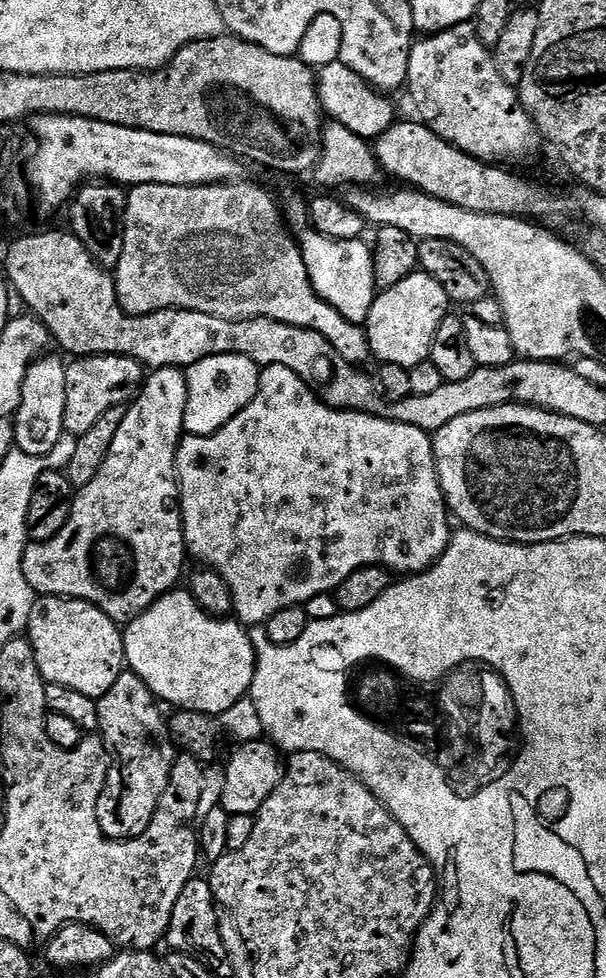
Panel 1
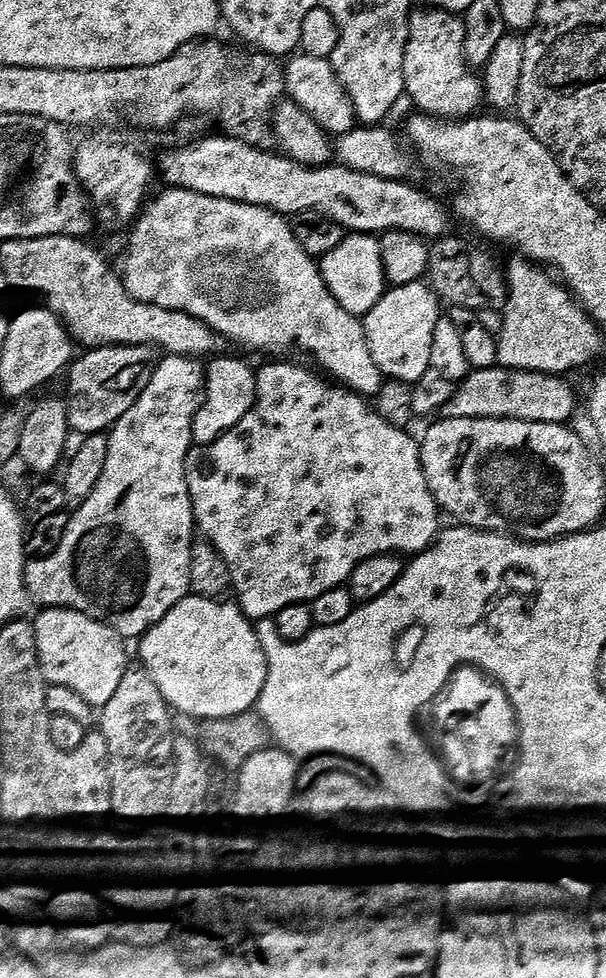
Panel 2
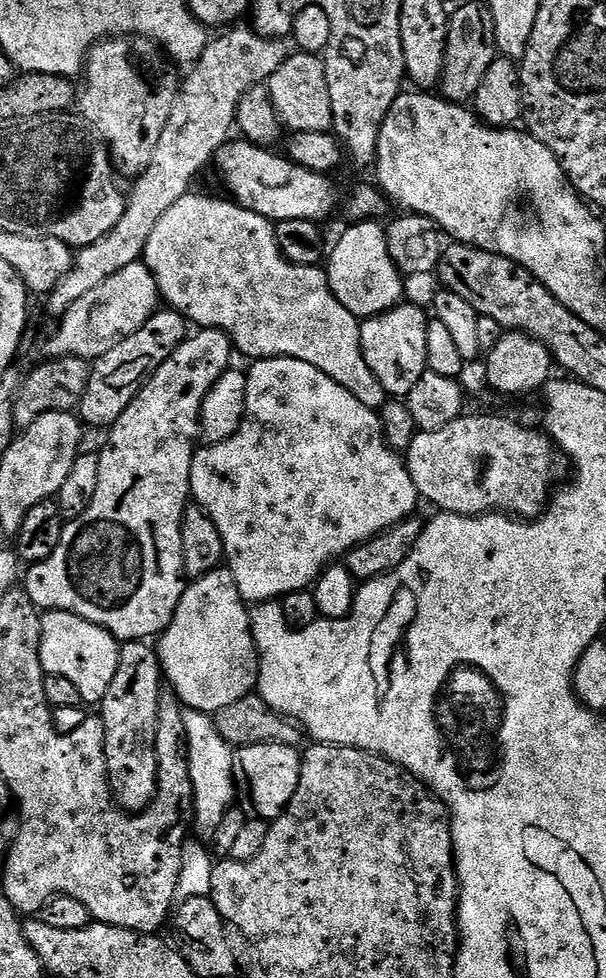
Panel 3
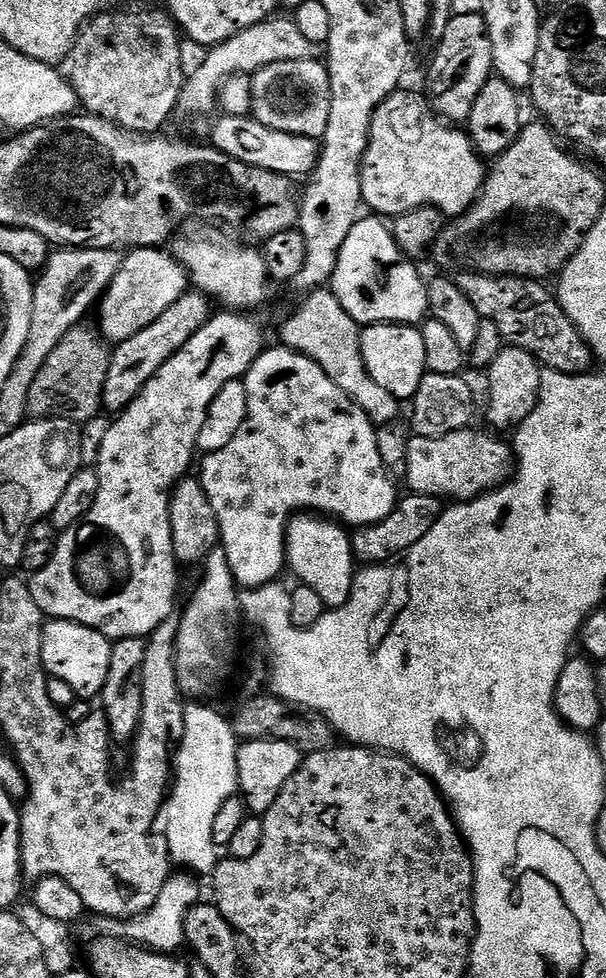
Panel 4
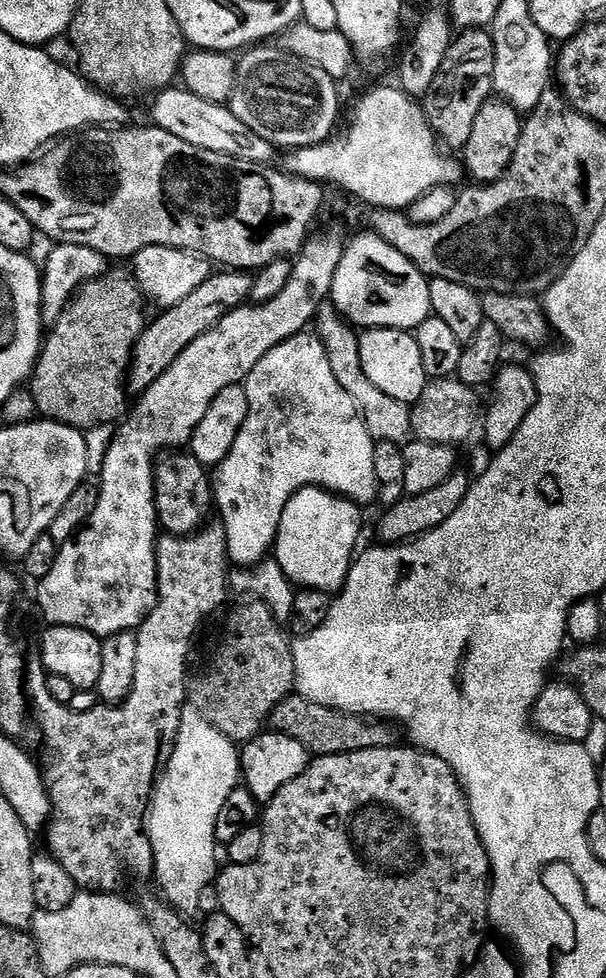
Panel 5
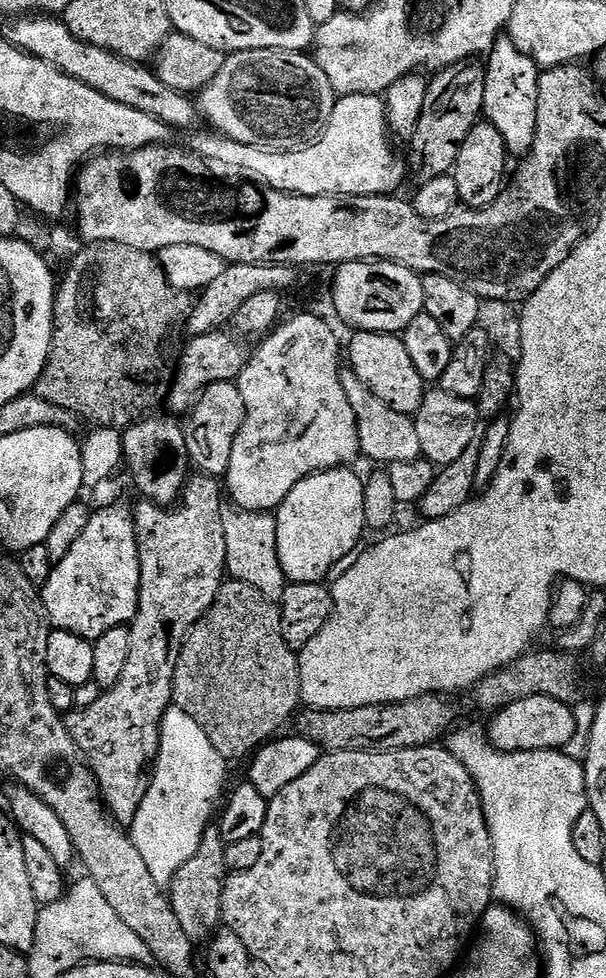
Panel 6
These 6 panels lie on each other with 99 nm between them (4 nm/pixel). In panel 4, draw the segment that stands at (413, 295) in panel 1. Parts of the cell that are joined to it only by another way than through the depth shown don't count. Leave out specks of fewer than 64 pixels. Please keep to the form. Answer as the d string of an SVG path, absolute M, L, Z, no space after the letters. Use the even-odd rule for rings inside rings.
M369 324L361 331L362 362L378 386L390 390L401 402L411 401L422 386L422 378L428 372L426 366L426 345L422 342L420 328L411 324Z

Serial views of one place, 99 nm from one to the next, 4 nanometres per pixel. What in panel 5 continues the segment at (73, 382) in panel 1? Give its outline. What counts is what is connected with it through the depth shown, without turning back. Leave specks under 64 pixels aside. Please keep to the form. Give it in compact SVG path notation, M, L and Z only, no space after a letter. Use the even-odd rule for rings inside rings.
M220 270L209 276L206 282L202 282L202 286L194 290L194 294L182 298L182 302L172 308L164 308L161 316L145 327L134 346L132 363L128 365L127 391L142 394L147 388L154 386L154 382L158 382L158 378L162 378L162 374L166 374L166 370L174 366L174 358L178 358L178 354L182 354L182 350L186 350L186 346L190 346L194 338L206 334L206 330L226 318L226 314L249 303L251 295L252 276L247 271Z

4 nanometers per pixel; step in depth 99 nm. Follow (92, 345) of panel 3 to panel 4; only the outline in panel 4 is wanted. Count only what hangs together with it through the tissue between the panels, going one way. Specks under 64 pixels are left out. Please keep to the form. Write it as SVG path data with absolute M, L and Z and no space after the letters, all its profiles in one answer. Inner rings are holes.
M157 246L132 248L129 253L124 256L118 274L114 274L114 282L110 282L98 304L98 332L108 342L119 342L138 334L138 330L146 330L146 326L162 318L162 313L170 310L170 306L174 306L190 288L188 271L176 261L171 251Z

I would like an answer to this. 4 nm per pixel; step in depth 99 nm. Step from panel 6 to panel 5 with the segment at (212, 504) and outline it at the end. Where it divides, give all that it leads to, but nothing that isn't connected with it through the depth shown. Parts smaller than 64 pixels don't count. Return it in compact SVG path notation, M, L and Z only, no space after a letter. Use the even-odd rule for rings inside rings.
M219 522L205 523L198 532L190 536L161 535L156 542L156 604L136 632L138 638L138 666L134 666L134 678L138 682L152 680L152 744L160 748L164 736L175 737L180 729L182 710L188 695L188 651L192 639L200 628L204 616L212 616L224 604L230 593L230 561L228 558L228 539L224 525ZM46 690L32 692L30 696L30 708L34 713L34 724L40 727L40 732L44 735L44 748L48 751L48 765L43 765L44 784L48 788L48 796L52 800L52 818L48 821L46 837L48 836L47 851L51 856L74 878L77 889L100 893L119 893L120 887L133 876L136 880L144 880L153 875L154 850L148 841L146 831L146 817L148 815L148 806L146 797L149 795L149 785L144 785L144 759L148 756L148 748L144 745L144 712L133 702L122 703L115 706L98 706L86 714L78 714L67 704L54 702ZM67 756L77 756L77 760L72 760L68 764Z

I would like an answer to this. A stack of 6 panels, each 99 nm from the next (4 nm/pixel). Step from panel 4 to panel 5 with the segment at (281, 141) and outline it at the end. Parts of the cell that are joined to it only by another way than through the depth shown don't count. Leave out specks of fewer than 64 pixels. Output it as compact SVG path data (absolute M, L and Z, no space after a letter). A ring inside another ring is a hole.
M183 86L162 88L151 100L151 123L174 134L174 138L182 138L182 142L190 142L190 146L198 146L198 150L214 150L214 154L230 154L230 158L238 158L242 162L267 165L271 165L275 161L272 159L278 155L276 145L262 138L262 134L250 130L250 126L246 126L246 122L242 122L231 107L206 102L206 98L198 98L198 94Z

